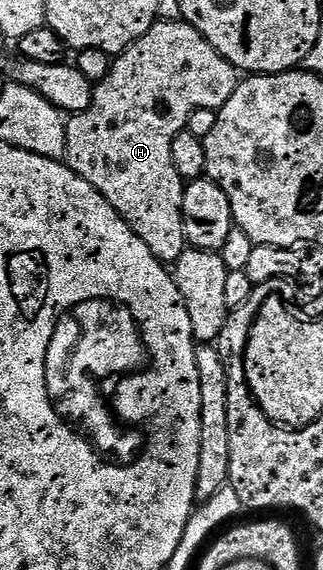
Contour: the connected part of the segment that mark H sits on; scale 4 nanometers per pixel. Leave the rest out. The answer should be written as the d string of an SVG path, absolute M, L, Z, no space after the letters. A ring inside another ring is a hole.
M155 21L146 33L141 35L135 43L130 44L121 55L117 56L110 64L110 71L103 79L93 84L93 104L86 111L71 114L66 119L66 157L65 164L75 171L88 185L92 185L113 207L117 207L122 213L126 224L138 234L140 241L152 249L152 253L163 265L173 265L178 258L188 250L186 234L184 233L184 221L182 220L182 192L184 181L180 173L176 173L176 165L172 165L172 141L175 137L186 130L186 122L192 117L196 109L217 109L223 107L228 97L234 92L240 82L240 72L233 67L216 48L213 47L202 34L185 21Z

